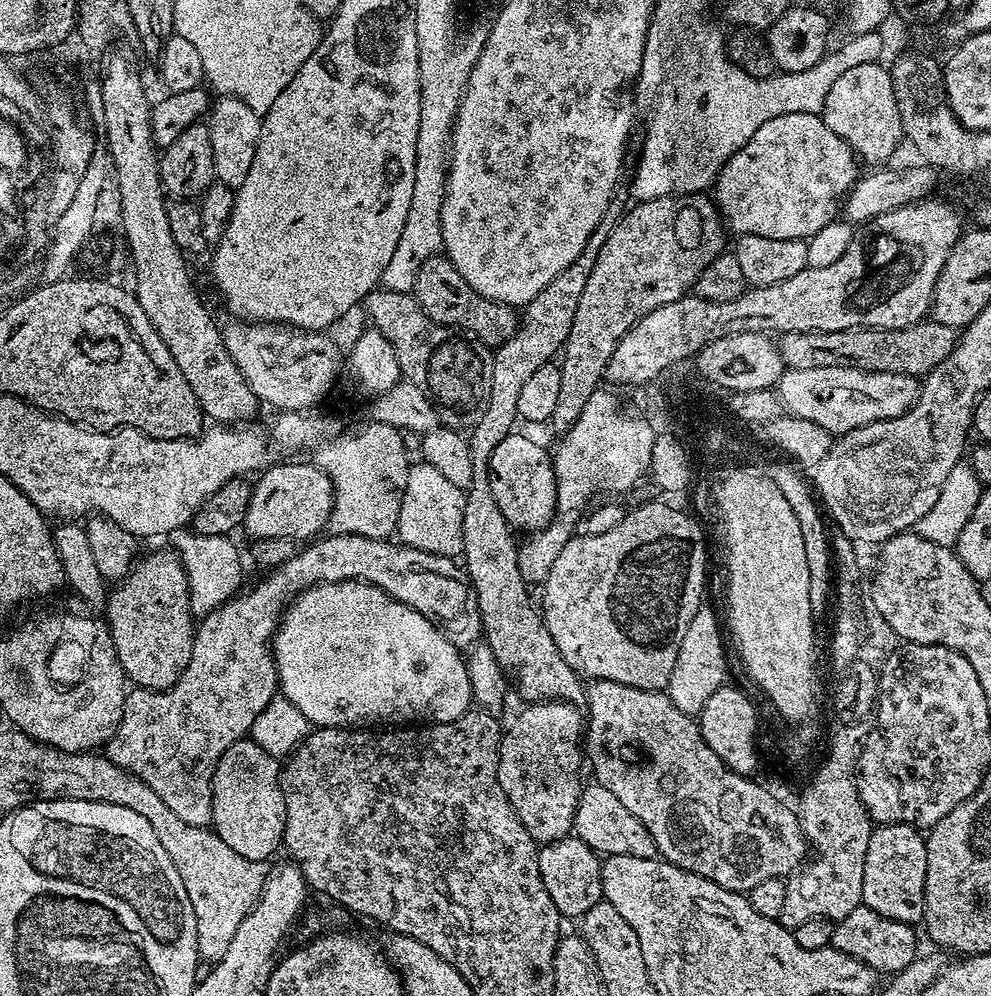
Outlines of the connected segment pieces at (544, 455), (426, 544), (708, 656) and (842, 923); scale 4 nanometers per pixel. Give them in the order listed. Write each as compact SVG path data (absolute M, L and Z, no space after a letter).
M513 434L502 438L490 454L488 466L490 490L498 510L507 518L513 529L521 528L524 534L539 532L556 513L556 472L552 468L552 456L536 440Z
M424 461L411 463L407 472L406 486L402 494L395 535L397 539L414 549L426 550L437 557L463 553L461 526L464 509L463 489L454 486L434 466Z
M701 606L694 614L694 618L690 618L690 626L686 626L686 635L682 637L682 646L678 646L678 658L674 658L674 670L670 670L670 682L666 689L674 706L678 706L678 710L698 714L702 710L706 698L710 698L710 694L714 694L714 690L725 687L724 675L728 672L728 664L724 661L724 640L720 637L720 624L722 628L721 617L720 620L716 617L714 609Z
M861 906L850 910L846 918L835 921L831 947L842 950L842 954L850 954L850 958L858 958L858 962L870 966L877 974L895 974L906 970L906 966L916 960L916 931L913 925L882 918L882 914Z

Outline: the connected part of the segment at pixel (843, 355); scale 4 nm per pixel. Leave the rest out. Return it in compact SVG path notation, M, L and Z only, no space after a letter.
M930 318L905 328L847 328L829 332L782 332L776 340L776 349L782 358L785 369L818 370L818 366L846 366L854 370L867 372L885 372L886 374L906 374L923 378L938 362L942 362L954 350L958 339L957 329L942 326Z

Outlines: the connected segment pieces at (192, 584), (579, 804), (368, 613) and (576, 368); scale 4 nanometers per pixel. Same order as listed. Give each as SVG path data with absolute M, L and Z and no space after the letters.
M189 527L174 530L167 537L186 570L189 604L195 617L207 616L231 599L243 585L240 554L231 540L228 536L198 534Z
M589 782L581 787L580 797L576 799L576 813L572 818L572 826L574 835L582 842L586 842L586 846L590 846L593 852L601 857L653 858L657 855L656 843L654 838L650 838L650 830L646 830L646 826L642 826L642 822L638 822L638 818L634 818L634 814L630 814L630 810L626 810L626 806L622 806L622 802L618 802L618 798L614 798L614 794L610 794L610 790L606 790L606 786L601 784Z
M338 580L333 584L314 584L303 592L291 597L290 603L283 609L278 620L275 636L272 638L272 656L276 659L276 679L279 691L302 714L306 714L309 725L318 728L346 728L349 726L380 726L383 720L392 722L431 722L445 724L456 720L461 714L473 707L470 674L461 649L455 648L444 637L444 629L426 619L418 610L398 602L390 594L386 594L376 584L366 584L363 580Z
M673 194L642 200L633 203L633 208L616 225L613 223L609 227L606 242L602 242L598 250L594 270L590 270L590 278L586 278L582 298L578 298L578 310L574 310L574 322L570 326L570 334L558 360L562 378L558 389L558 402L554 406L550 421L550 427L556 434L567 432L569 426L578 418L582 406L601 387L600 378L602 380L605 377L608 362L630 326L650 314L650 310L658 310L658 306L666 306L666 302L674 302L689 295L698 274L725 251L726 225L719 207L706 197L704 194Z

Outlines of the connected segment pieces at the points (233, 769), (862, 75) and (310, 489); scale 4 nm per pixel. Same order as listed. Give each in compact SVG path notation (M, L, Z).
M250 738L234 742L217 762L212 772L212 823L211 827L242 858L271 861L271 856L281 851L284 843L284 795L280 789L280 769L277 757L266 754Z
M883 63L863 64L838 74L830 94L826 94L824 103L824 125L838 138L842 138L852 147L861 161L868 166L880 166L896 152L896 147L904 140L902 118L898 118L898 102L894 102L894 82L892 73Z
M312 462L275 464L265 467L255 477L246 506L243 531L248 531L253 541L272 538L311 541L325 529L332 513L332 480Z

